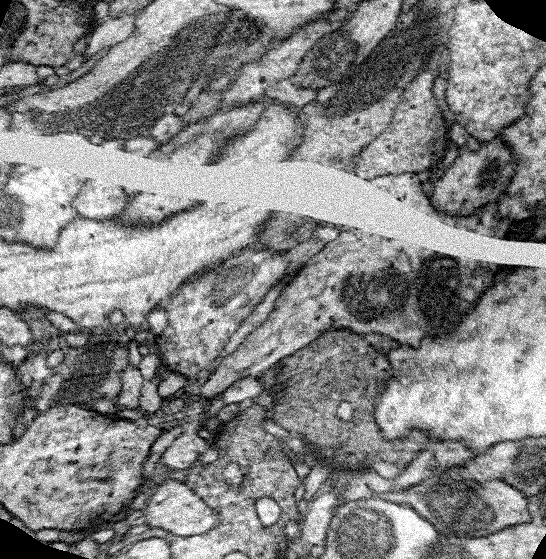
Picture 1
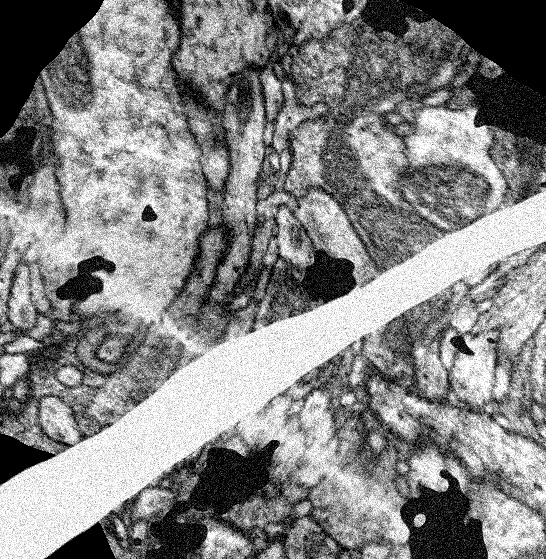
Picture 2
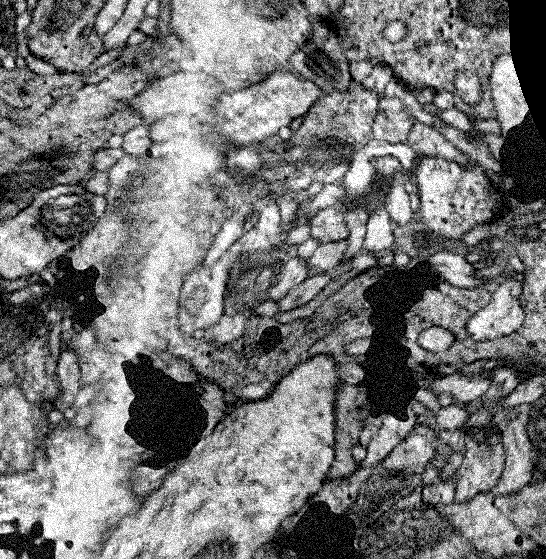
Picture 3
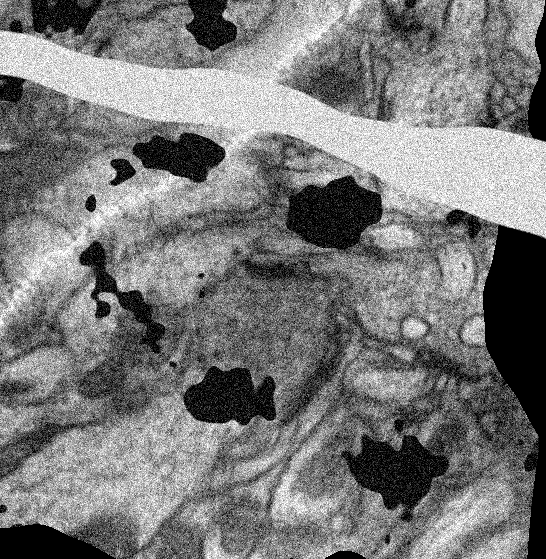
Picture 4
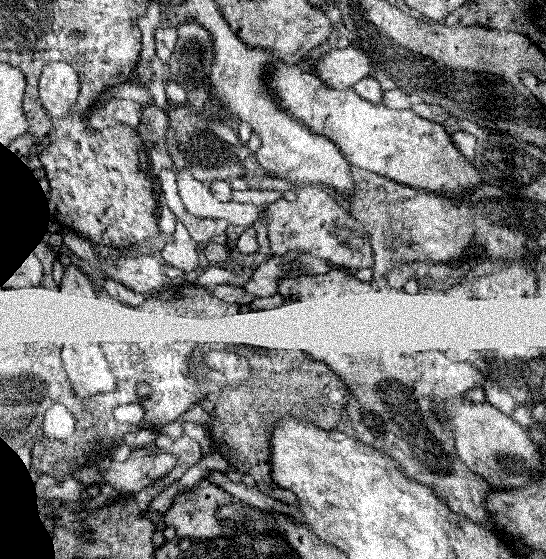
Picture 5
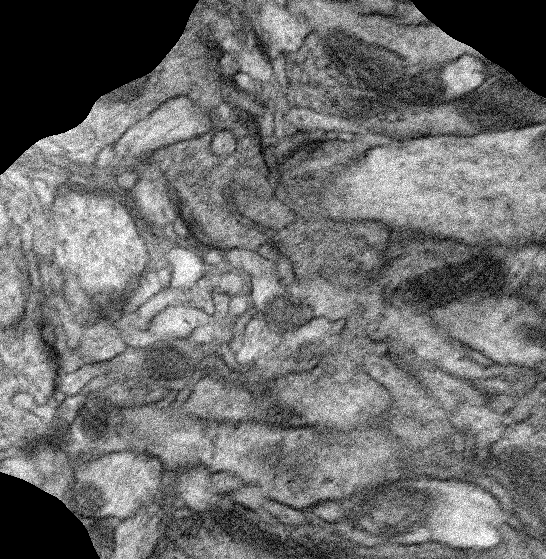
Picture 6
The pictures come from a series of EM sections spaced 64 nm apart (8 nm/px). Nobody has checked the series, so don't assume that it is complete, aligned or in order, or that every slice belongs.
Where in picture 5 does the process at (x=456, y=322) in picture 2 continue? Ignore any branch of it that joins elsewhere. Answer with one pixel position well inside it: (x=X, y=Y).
(x=394, y=100)

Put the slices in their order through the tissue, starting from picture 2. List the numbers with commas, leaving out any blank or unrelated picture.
2, 3, 6, 5, 4, 1

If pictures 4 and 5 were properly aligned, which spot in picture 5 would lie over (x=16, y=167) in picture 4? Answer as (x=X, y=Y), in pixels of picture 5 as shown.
(x=536, y=215)

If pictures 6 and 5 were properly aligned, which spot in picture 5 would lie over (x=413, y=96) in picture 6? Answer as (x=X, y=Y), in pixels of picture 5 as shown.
(x=277, y=558)

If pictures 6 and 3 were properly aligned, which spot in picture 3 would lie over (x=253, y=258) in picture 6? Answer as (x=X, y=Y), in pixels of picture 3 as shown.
(x=319, y=292)

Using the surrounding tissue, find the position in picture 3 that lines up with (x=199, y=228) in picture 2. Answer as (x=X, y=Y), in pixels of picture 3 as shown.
(x=251, y=403)

